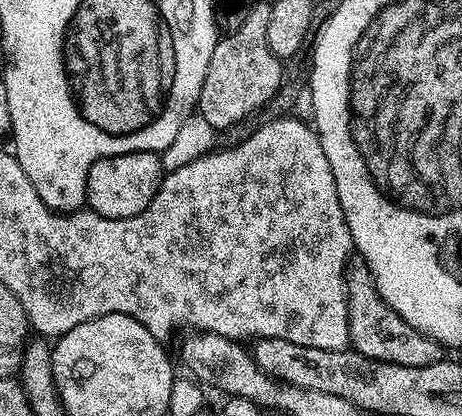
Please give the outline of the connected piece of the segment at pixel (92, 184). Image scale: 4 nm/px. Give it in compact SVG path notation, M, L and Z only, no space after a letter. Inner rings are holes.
M136 151L122 155L107 155L104 159L95 161L95 165L91 165L87 173L85 201L88 210L99 213L104 219L135 217L143 213L147 205L151 205L155 193L161 187L162 178L160 154L151 151Z

